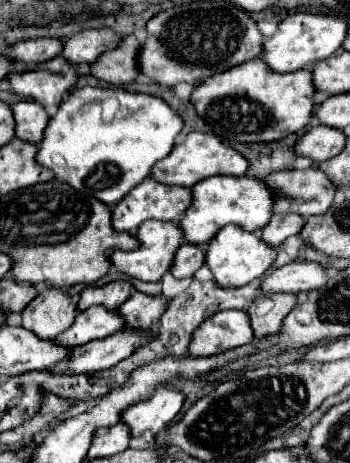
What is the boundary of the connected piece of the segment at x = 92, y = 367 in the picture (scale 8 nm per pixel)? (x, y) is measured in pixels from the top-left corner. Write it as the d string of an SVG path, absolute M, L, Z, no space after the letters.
M113 333L101 341L91 341L79 347L73 347L67 357L67 367L53 367L49 371L65 373L65 375L79 375L79 373L97 373L105 371L119 361L127 359L137 347L149 343L151 337L147 333Z

